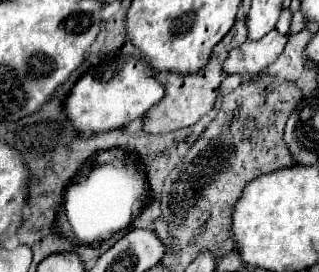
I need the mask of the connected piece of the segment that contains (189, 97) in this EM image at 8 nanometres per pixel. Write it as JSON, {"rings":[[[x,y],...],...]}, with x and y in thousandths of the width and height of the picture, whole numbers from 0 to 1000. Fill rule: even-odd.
{"rings":[[[746,70],[734,85],[734,99],[715,114],[715,129],[671,173],[671,195],[658,210],[658,232],[614,276],[552,276],[552,268],[489,268],[483,283],[514,313],[520,342],[508,357],[508,371],[495,371],[495,386],[470,393],[458,408],[458,430],[451,430],[451,460],[445,474],[458,489],[533,489],[533,482],[552,482],[552,474],[571,474],[571,467],[596,467],[608,460],[627,430],[639,430],[646,415],[665,408],[671,379],[677,379],[677,357],[683,357],[683,320],[690,305],[708,290],[708,268],[696,261],[696,232],[702,217],[715,210],[715,195],[759,165],[771,151],[771,77],[765,70]]]}

